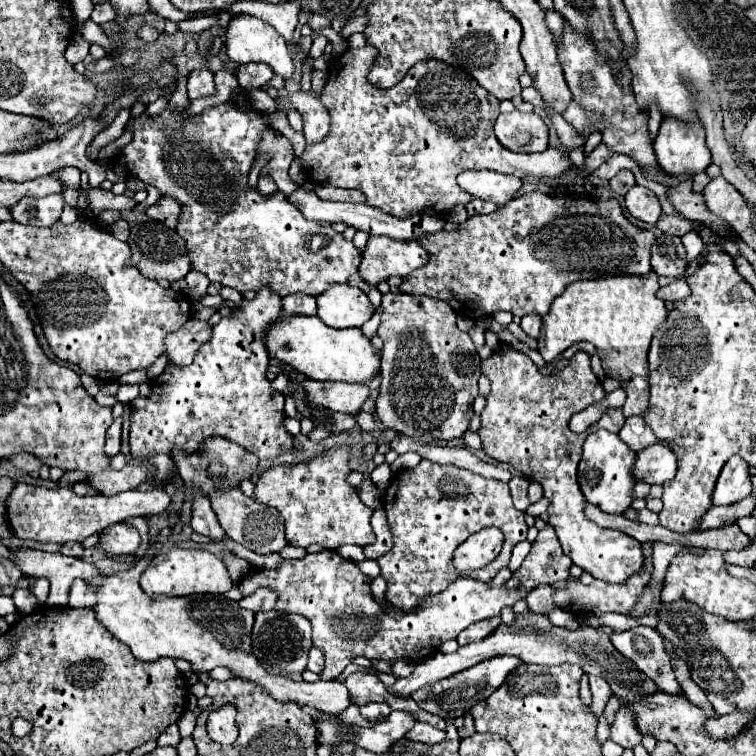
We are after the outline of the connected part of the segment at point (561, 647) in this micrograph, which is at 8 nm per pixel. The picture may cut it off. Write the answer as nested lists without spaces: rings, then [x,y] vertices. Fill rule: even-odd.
[[[527,610],[525,614],[517,614],[511,624],[499,624],[495,632],[491,632],[487,638],[461,646],[453,654],[435,652],[431,658],[417,664],[411,676],[399,678],[387,690],[397,696],[411,696],[415,690],[419,690],[425,684],[441,682],[461,670],[467,670],[495,656],[517,656],[527,664],[549,664],[549,666],[551,664],[577,664],[583,668],[585,674],[603,676],[609,682],[613,694],[625,700],[639,700],[647,694],[657,692],[657,686],[643,672],[639,672],[637,666],[633,666],[623,654],[615,650],[615,646],[609,640],[609,634],[605,634],[601,628],[591,628],[591,626],[579,626],[575,630],[559,628],[559,626],[553,626],[545,614],[531,614],[531,610]]]

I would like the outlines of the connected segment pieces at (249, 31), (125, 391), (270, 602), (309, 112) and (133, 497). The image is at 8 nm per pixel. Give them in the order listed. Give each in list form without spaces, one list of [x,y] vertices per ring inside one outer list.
[[[239,14],[239,16],[233,16],[229,20],[229,26],[227,26],[227,54],[229,54],[229,60],[237,62],[237,64],[247,64],[247,62],[265,62],[273,68],[275,74],[283,76],[283,78],[291,78],[293,76],[293,62],[291,62],[291,54],[289,54],[289,48],[287,48],[287,42],[285,38],[267,22],[255,18],[255,16],[249,16],[249,14]]]
[[[121,384],[119,392],[117,392],[117,400],[123,402],[123,404],[131,402],[137,396],[139,396],[139,386],[137,384]]]
[[[257,590],[253,596],[243,598],[239,604],[251,612],[259,612],[259,610],[269,612],[273,610],[275,602],[277,602],[277,594],[273,590]]]
[[[295,92],[287,96],[287,100],[293,104],[293,108],[303,116],[305,124],[305,140],[307,144],[321,142],[329,134],[329,112],[319,102],[319,98],[313,92]]]
[[[15,482],[9,498],[7,498],[7,518],[13,528],[13,534],[21,540],[35,540],[35,542],[55,542],[65,544],[69,540],[83,542],[85,538],[99,534],[111,524],[123,522],[135,516],[155,516],[167,510],[171,498],[165,490],[131,490],[123,494],[115,494],[111,498],[105,496],[77,496],[71,488],[45,488],[33,486],[25,482]]]

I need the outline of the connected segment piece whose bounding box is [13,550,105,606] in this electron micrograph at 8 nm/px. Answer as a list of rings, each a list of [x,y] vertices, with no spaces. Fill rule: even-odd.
[[[15,550],[13,554],[15,554],[13,564],[19,566],[23,574],[35,578],[47,578],[51,582],[47,598],[49,606],[67,606],[69,588],[73,580],[77,578],[91,580],[99,574],[105,574],[95,564],[85,562],[81,558],[49,554],[41,550]]]

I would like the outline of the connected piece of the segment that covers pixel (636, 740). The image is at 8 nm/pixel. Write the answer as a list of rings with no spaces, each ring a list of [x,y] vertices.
[[[623,706],[617,712],[615,722],[611,726],[611,740],[629,750],[633,750],[637,744],[641,744],[641,734],[637,732],[637,728],[633,724],[633,716],[635,714],[631,714],[631,710],[627,710],[627,706]]]

